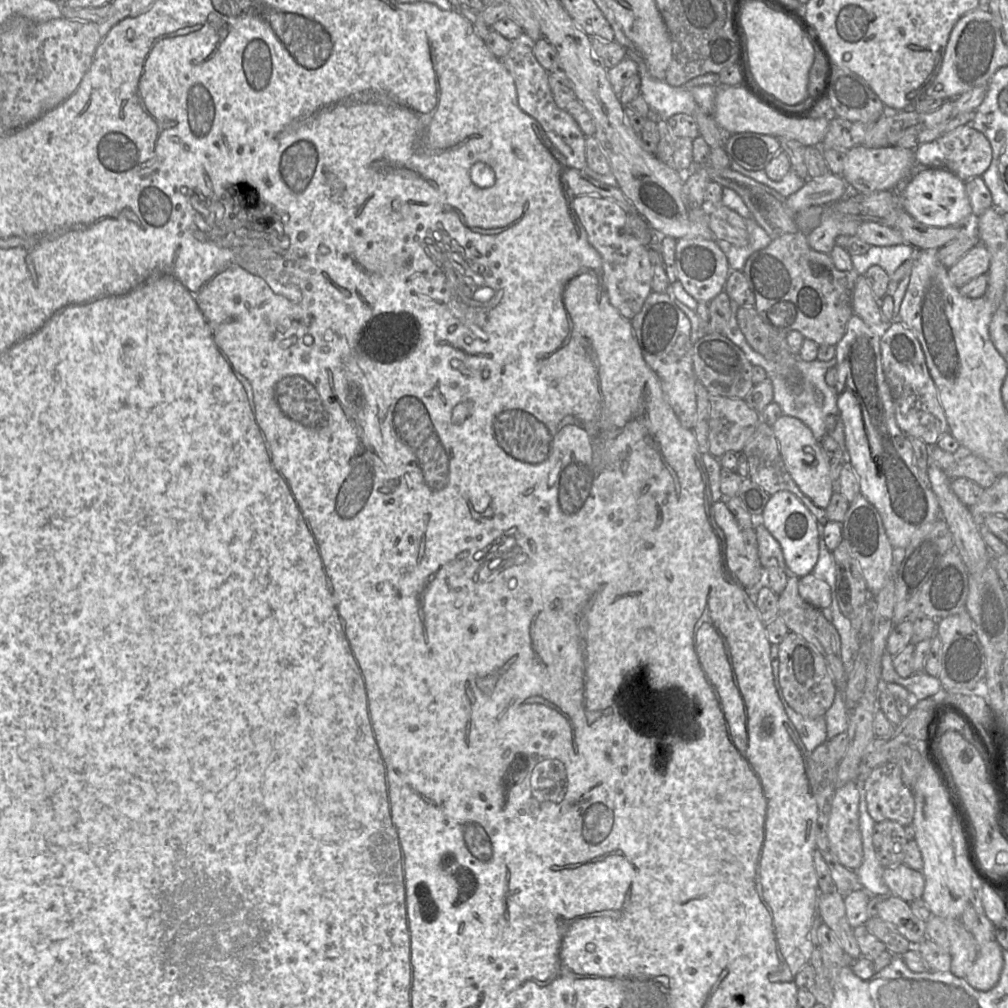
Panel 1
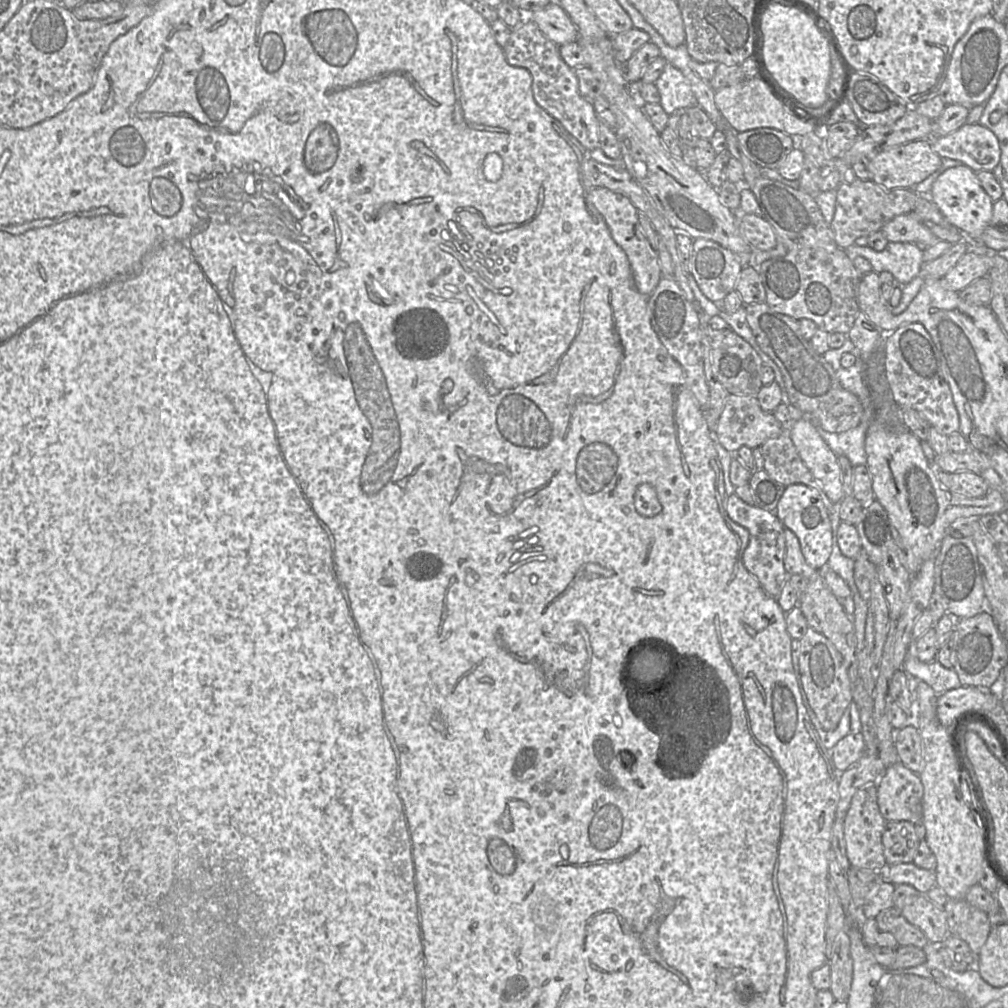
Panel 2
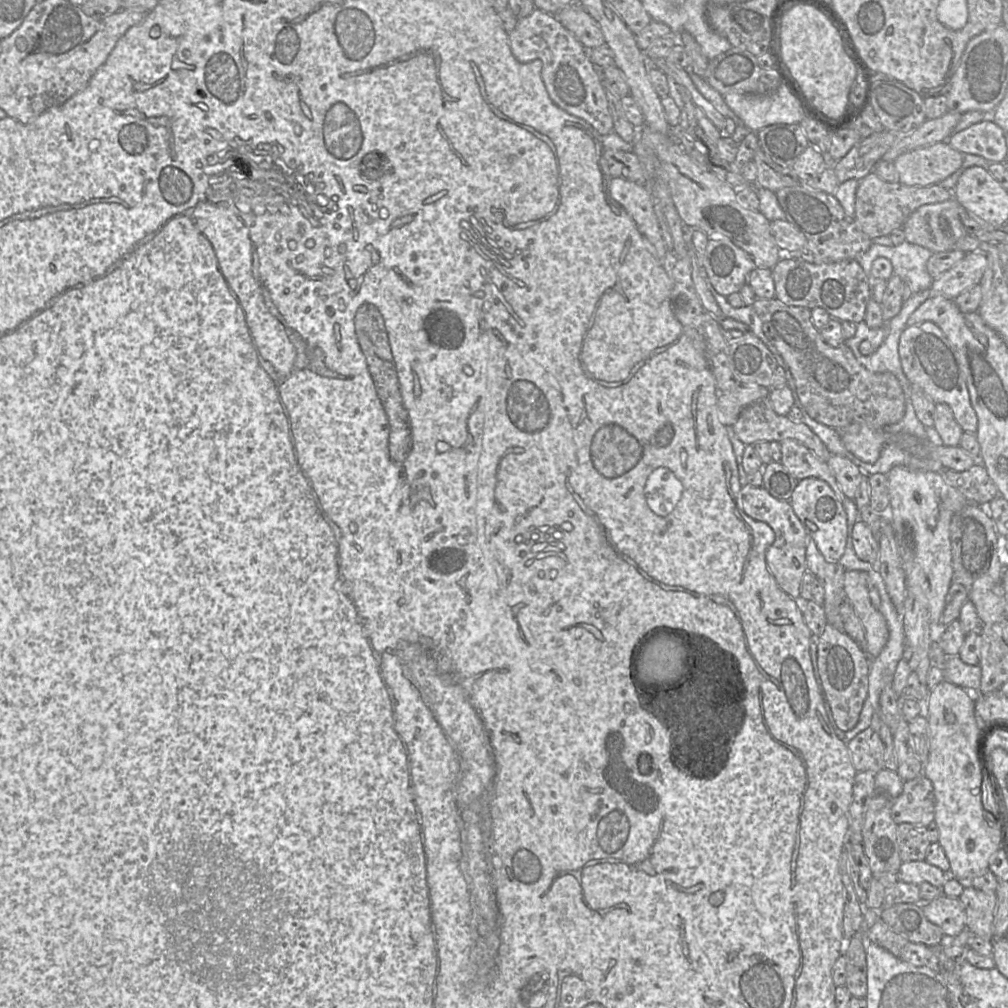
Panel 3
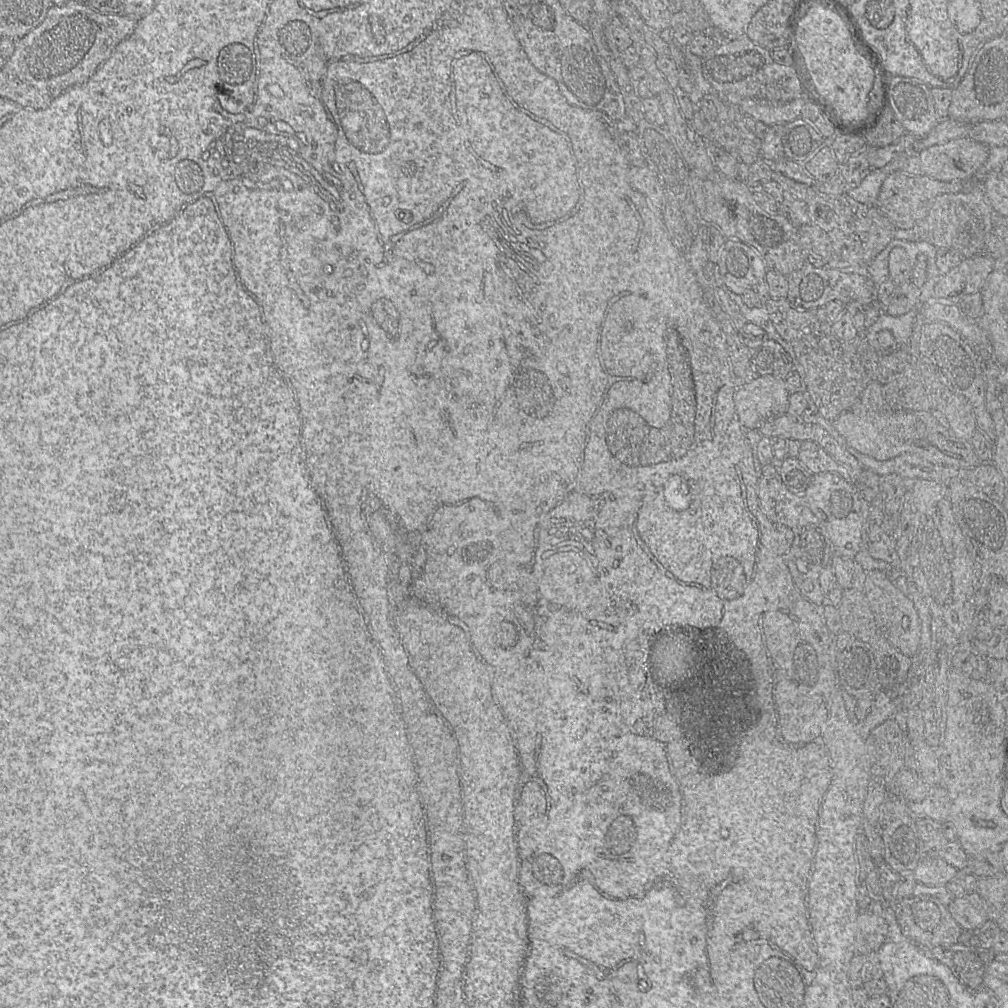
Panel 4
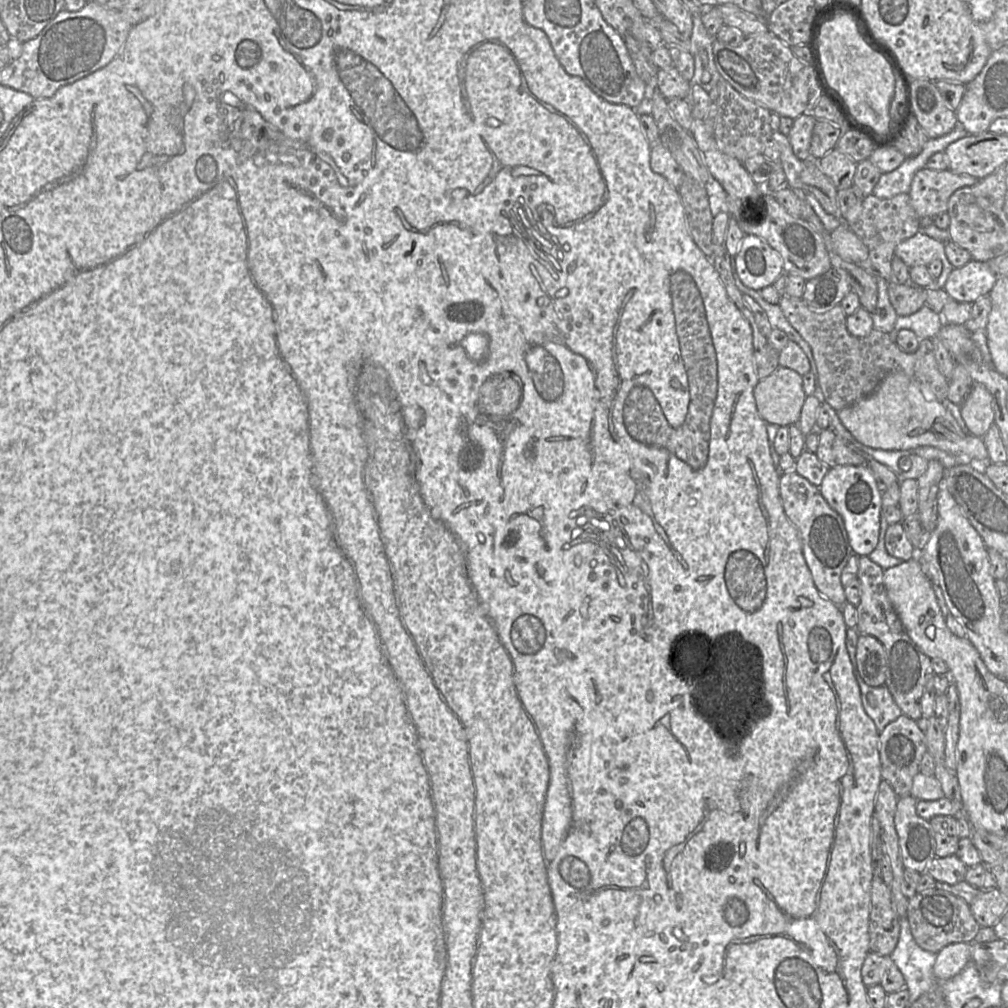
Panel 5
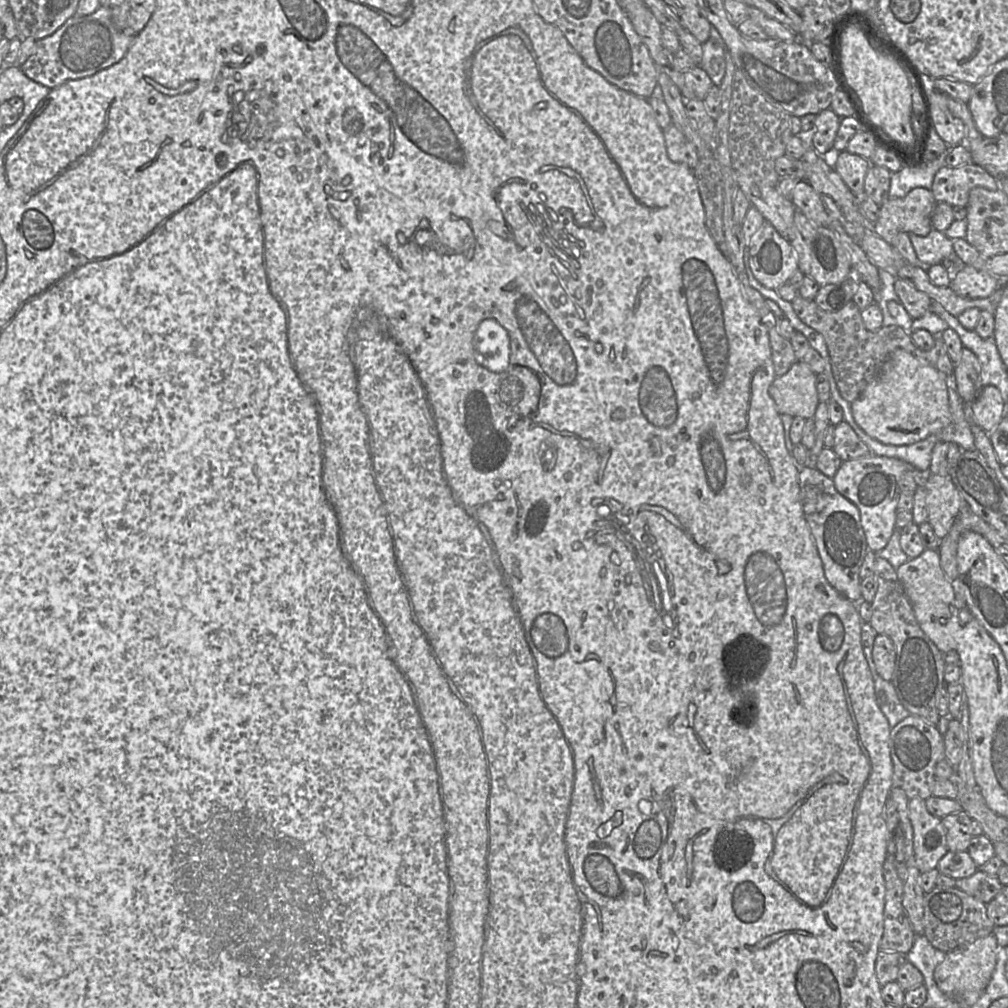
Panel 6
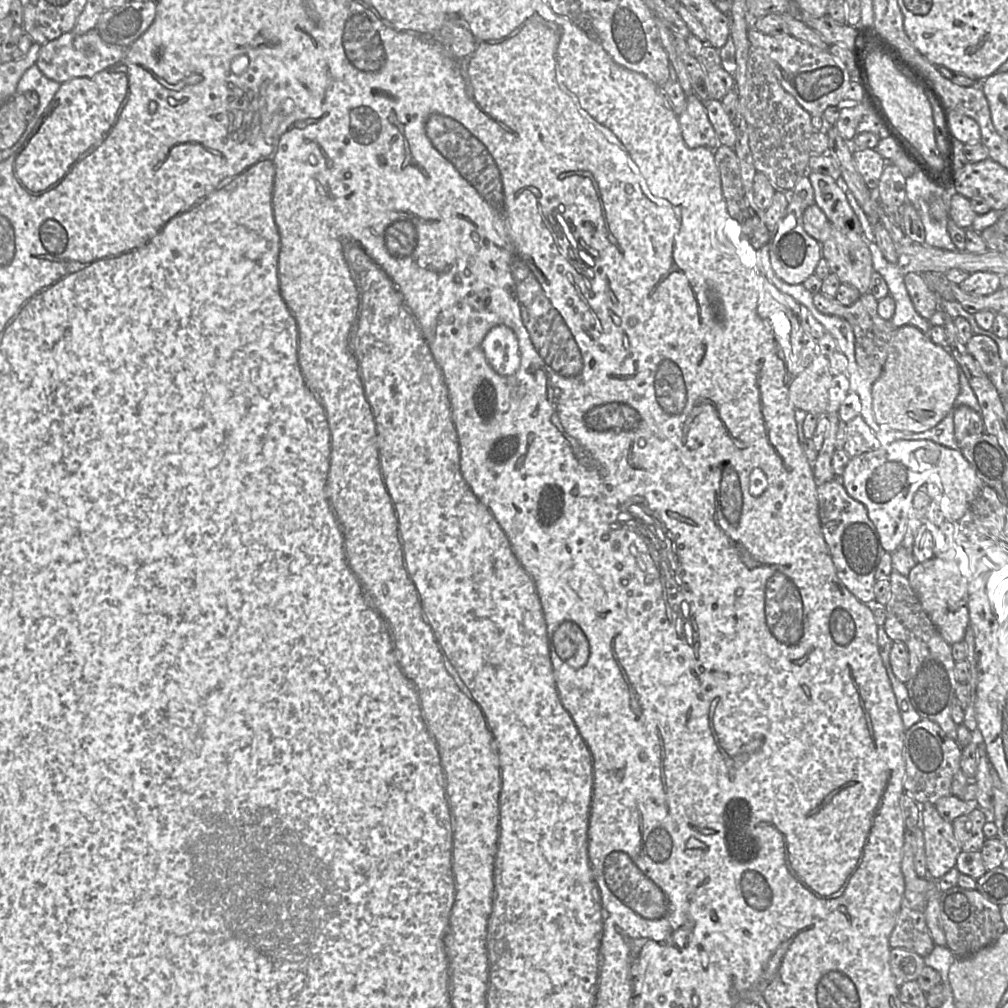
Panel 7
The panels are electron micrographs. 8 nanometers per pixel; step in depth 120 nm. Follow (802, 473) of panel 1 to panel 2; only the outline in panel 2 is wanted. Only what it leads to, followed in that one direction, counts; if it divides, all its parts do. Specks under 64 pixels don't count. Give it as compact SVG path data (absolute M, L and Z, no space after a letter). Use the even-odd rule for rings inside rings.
M802 418L787 425L787 432L821 490L832 503L839 503L845 497L840 465L816 426Z

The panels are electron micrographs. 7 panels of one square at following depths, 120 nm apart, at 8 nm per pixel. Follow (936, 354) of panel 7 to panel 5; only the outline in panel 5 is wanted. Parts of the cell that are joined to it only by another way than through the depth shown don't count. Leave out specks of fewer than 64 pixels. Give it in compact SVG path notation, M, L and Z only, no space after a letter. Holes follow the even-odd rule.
M902 371L886 375L870 395L838 411L838 417L853 437L865 446L883 450L933 446L950 454L967 455L972 459L972 465L990 464L982 437L964 434L928 384L910 378Z

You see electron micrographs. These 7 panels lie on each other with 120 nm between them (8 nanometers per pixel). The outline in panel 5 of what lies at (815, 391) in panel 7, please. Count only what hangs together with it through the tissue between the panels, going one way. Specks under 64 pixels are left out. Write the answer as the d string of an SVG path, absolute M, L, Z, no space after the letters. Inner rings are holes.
M778 367L762 378L753 394L761 418L768 425L779 427L797 424L807 397L803 389L803 376L786 367Z

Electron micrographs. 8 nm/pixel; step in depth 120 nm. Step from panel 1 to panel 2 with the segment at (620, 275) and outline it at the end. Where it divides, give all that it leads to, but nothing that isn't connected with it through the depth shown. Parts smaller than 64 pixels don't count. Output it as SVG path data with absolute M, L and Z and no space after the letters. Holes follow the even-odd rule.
M603 187L591 189L586 200L603 216L612 238L625 252L637 290L649 297L662 279L662 274L658 253L652 248L640 226L638 209L627 196Z

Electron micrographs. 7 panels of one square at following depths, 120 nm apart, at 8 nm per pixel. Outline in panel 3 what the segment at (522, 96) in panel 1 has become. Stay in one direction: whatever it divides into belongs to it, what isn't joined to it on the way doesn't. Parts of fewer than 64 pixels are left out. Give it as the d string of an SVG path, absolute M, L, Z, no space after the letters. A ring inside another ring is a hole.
M534 8L528 16L517 21L509 33L509 45L519 62L541 62L542 80L558 107L586 121L602 136L613 130L610 99L602 85L599 68L586 56L586 48L554 15Z

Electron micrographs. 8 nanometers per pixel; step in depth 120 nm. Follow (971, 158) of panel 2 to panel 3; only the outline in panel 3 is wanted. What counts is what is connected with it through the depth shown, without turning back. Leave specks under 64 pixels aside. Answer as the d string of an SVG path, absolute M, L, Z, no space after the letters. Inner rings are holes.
M984 120L952 133L946 140L963 154L978 155L991 163L1005 162L1007 146L1003 130L991 120Z

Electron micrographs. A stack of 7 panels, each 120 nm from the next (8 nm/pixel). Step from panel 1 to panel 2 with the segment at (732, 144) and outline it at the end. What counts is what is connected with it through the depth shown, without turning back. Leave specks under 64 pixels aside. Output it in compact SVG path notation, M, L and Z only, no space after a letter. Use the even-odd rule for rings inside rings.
M757 128L736 135L740 152L760 168L778 168L797 140L774 128Z

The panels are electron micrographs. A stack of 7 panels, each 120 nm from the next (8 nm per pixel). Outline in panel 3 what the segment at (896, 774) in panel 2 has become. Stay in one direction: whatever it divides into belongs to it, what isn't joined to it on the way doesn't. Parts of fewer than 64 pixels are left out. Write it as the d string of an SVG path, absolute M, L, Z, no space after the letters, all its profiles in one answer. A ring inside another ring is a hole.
M924 774L904 781L902 792L891 808L897 823L910 822L928 826L934 821L935 797L932 782Z

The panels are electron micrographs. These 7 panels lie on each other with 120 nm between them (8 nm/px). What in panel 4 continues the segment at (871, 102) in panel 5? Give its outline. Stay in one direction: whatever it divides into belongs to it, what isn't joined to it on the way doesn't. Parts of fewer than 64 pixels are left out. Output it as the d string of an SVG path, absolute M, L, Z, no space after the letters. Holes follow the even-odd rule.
M813 2L806 8L798 22L795 41L801 63L808 72L816 92L833 107L840 120L844 123L872 124L875 120L876 107L869 103L869 93L874 85L876 72L880 77L880 84L883 74L874 58L859 46L847 17L833 8Z

